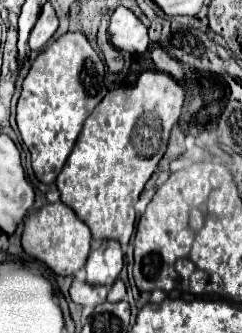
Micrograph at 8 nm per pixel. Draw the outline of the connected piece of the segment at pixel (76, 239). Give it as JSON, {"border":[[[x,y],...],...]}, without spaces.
{"border":[[[62,202],[46,204],[38,212],[30,214],[22,232],[22,248],[26,250],[26,254],[46,262],[60,276],[72,276],[86,264],[86,258],[90,254],[90,240],[92,236],[88,226],[78,220],[70,206]]]}

